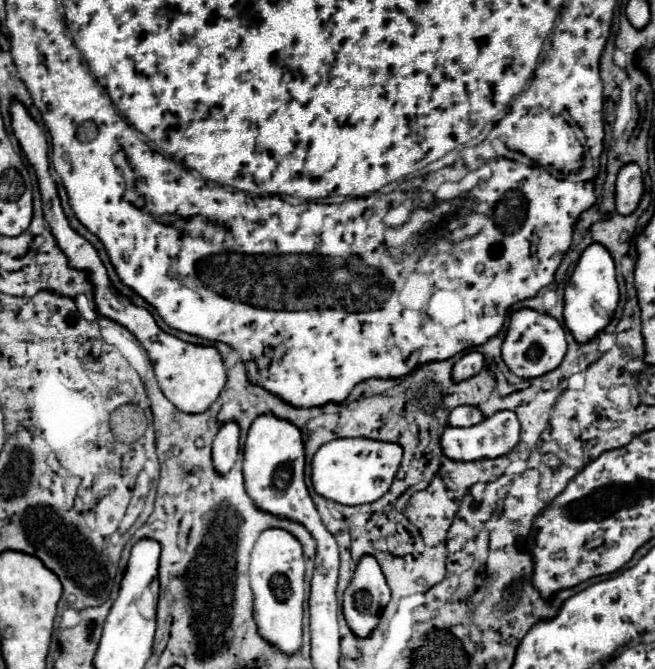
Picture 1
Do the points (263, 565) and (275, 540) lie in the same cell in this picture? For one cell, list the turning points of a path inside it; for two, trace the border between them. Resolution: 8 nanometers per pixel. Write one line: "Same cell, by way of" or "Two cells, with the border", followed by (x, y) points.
Same cell, by way of (271, 553)

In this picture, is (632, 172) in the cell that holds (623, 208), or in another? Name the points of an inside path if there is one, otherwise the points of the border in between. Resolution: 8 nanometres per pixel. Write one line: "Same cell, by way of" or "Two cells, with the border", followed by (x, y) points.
Same cell, by way of (622, 181)

